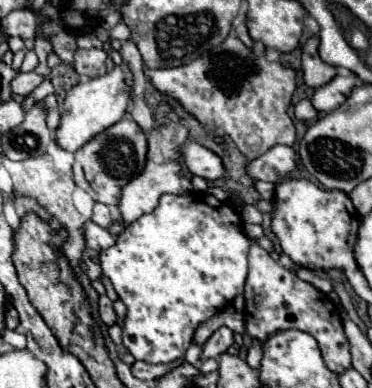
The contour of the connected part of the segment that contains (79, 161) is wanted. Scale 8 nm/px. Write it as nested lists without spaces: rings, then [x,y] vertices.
[[[122,119],[102,133],[94,135],[74,153],[74,181],[90,193],[90,197],[108,207],[118,205],[122,187],[138,177],[146,165],[146,135],[134,119]]]

